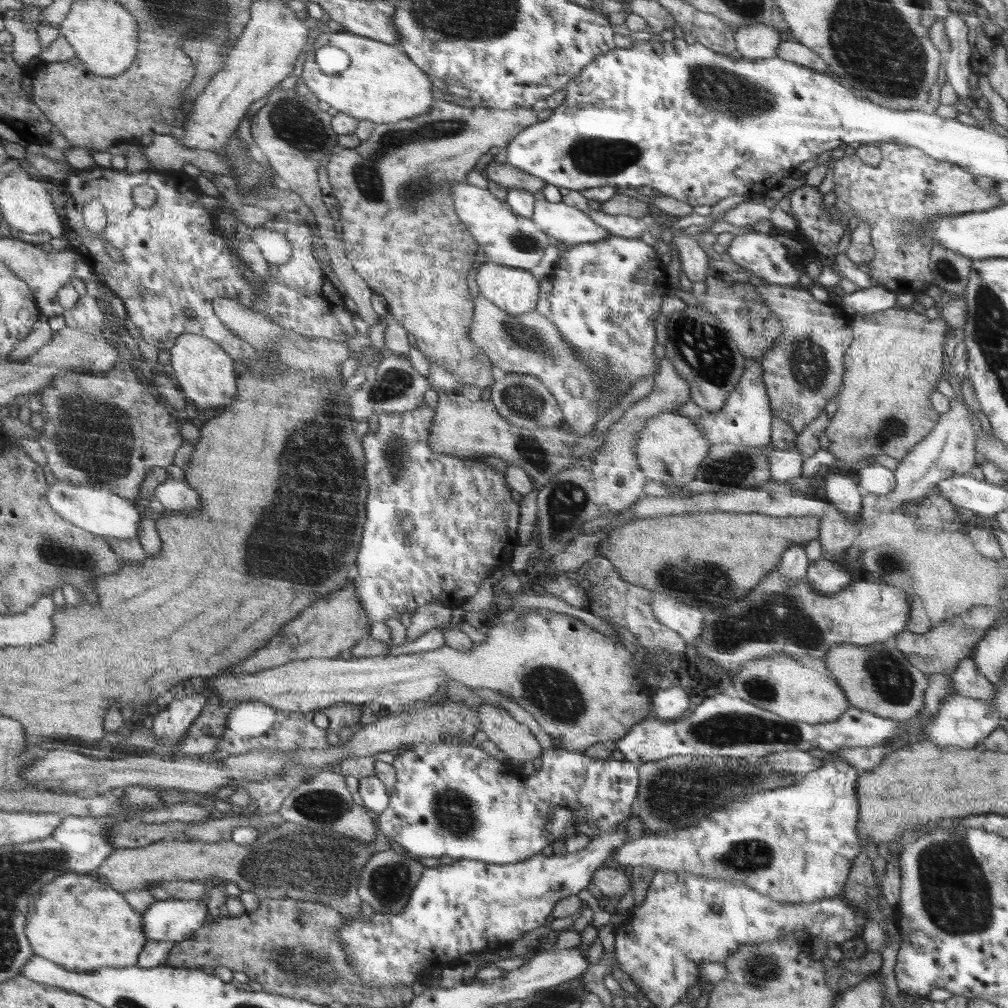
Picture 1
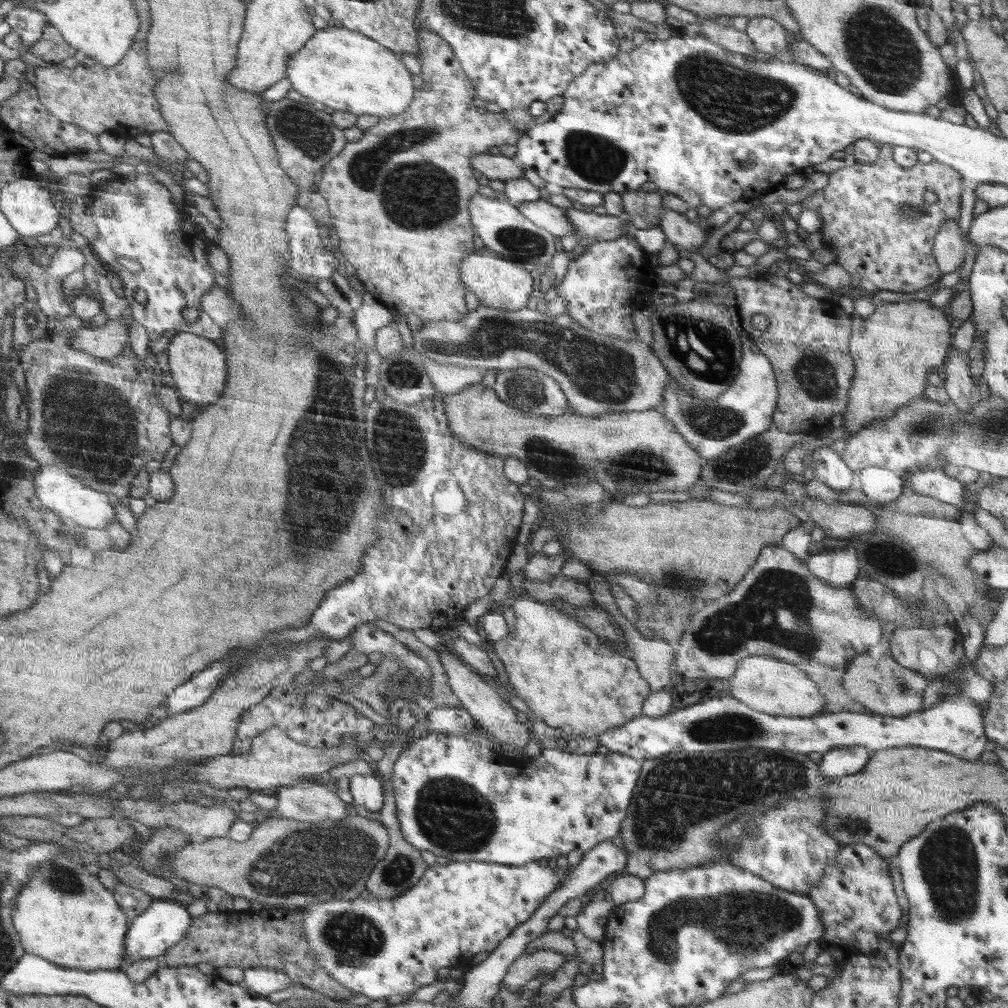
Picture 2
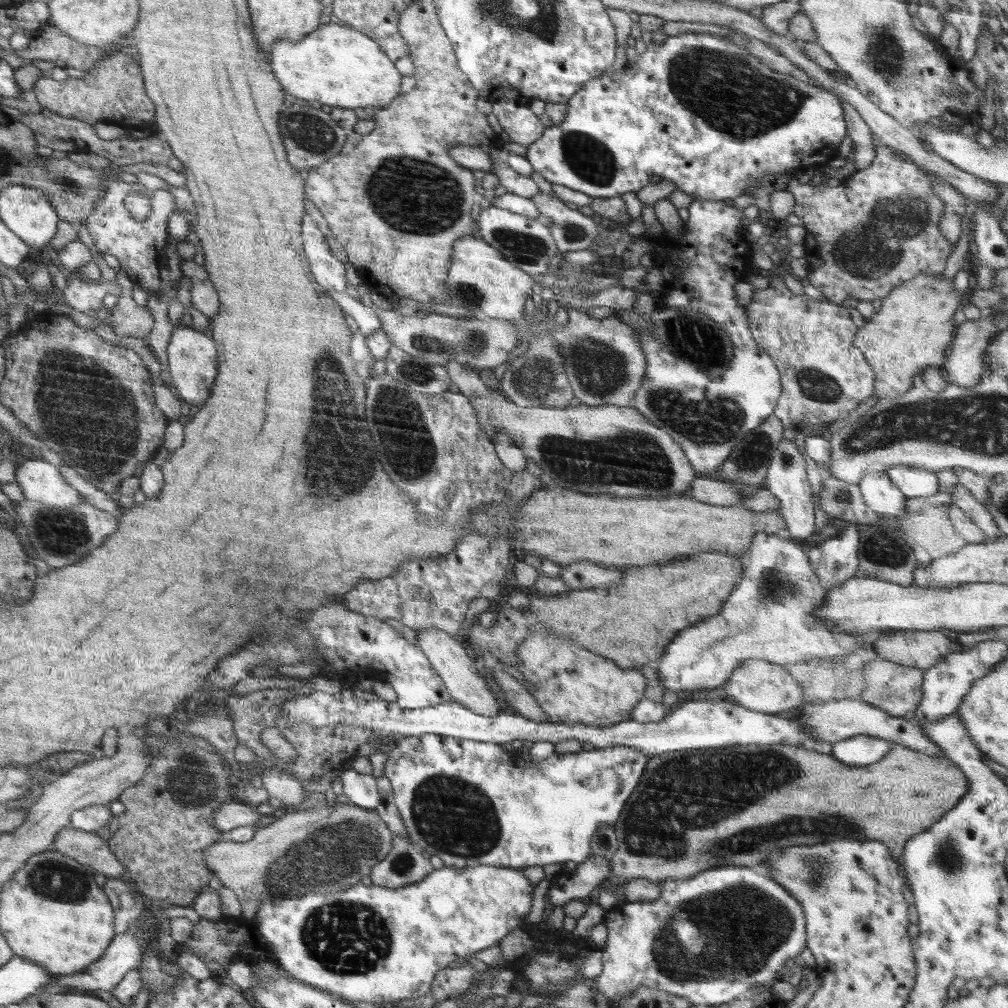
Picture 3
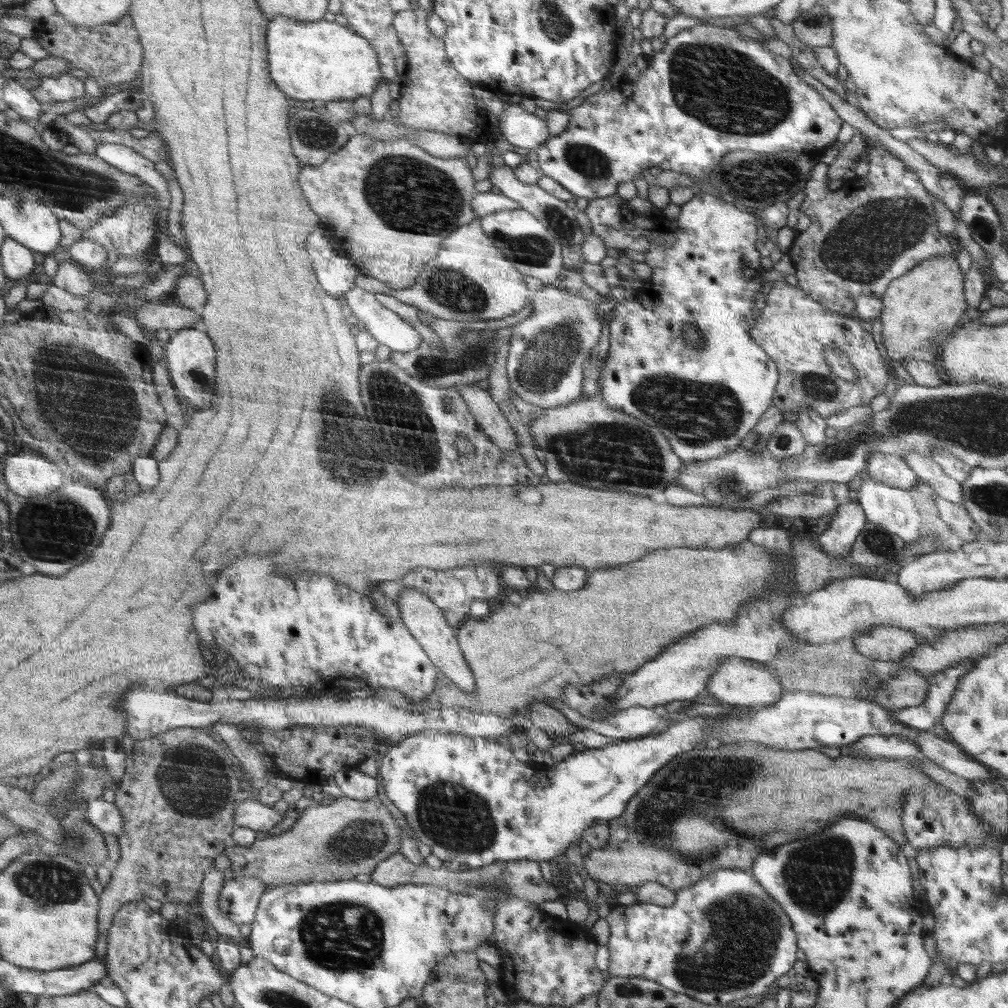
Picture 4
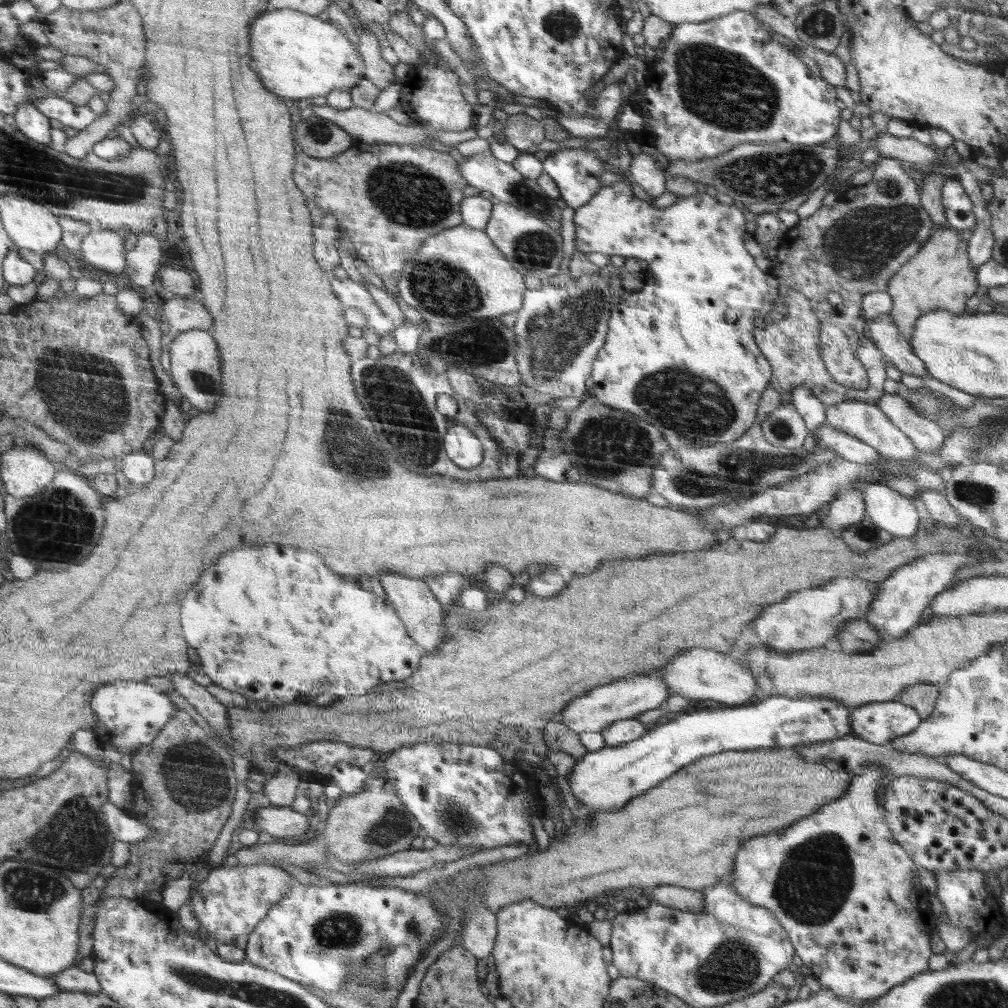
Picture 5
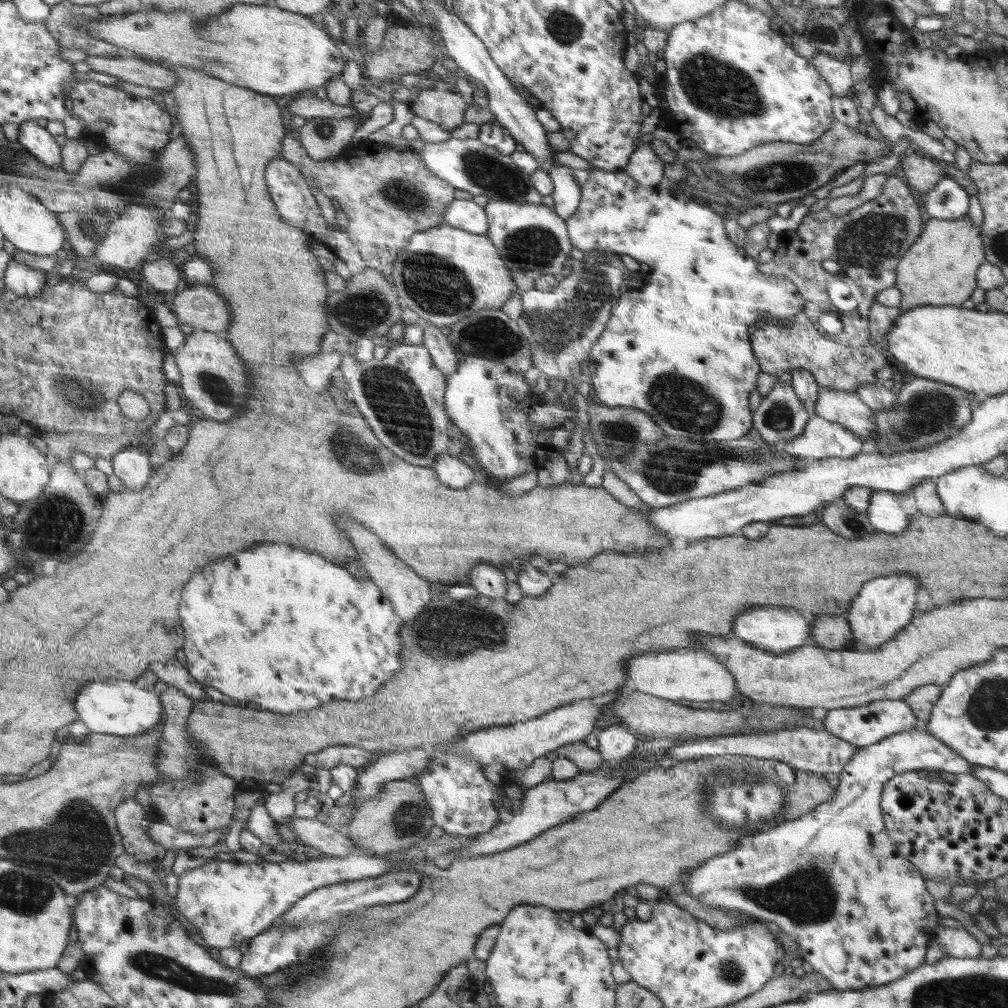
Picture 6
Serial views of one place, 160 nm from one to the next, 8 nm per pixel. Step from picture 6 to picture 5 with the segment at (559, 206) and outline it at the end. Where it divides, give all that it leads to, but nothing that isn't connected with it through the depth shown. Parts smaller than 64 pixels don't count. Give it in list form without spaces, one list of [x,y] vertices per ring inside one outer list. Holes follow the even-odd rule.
[[[587,148],[562,149],[543,161],[543,169],[559,188],[559,198],[570,208],[580,208],[590,202],[602,188],[598,175],[604,163]]]

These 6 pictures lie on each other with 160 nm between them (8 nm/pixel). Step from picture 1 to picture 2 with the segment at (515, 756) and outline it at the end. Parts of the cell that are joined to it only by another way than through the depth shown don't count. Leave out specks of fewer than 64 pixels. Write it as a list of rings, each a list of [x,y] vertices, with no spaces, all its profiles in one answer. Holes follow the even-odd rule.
[[[439,646],[436,647],[436,649],[438,650],[440,662],[448,675],[448,684],[452,692],[461,702],[461,706],[473,716],[474,720],[482,727],[482,730],[494,735],[504,744],[514,744],[516,748],[524,750],[526,744],[534,739],[530,725],[526,721],[523,724],[518,724],[514,708],[510,708],[510,704],[506,704],[506,702],[498,696],[496,686],[488,686],[480,676],[472,674],[472,672],[450,652],[449,646]]]

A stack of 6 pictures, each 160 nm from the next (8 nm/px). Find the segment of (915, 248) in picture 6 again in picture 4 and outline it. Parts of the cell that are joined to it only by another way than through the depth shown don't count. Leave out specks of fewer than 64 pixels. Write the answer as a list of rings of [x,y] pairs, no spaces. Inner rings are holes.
[[[955,254],[945,257],[929,256],[905,275],[890,282],[881,298],[881,325],[884,348],[892,362],[903,364],[905,358],[929,363],[936,360],[935,348],[939,340],[954,332],[965,319],[964,312],[968,310],[963,275]]]

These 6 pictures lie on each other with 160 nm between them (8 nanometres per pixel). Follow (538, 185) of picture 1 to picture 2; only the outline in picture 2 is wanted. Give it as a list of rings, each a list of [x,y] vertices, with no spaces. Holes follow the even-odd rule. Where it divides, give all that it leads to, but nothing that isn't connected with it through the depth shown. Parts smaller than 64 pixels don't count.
[[[490,152],[474,155],[470,159],[473,169],[478,170],[487,181],[492,180],[512,180],[513,178],[523,177],[523,168],[512,157],[491,154]]]

